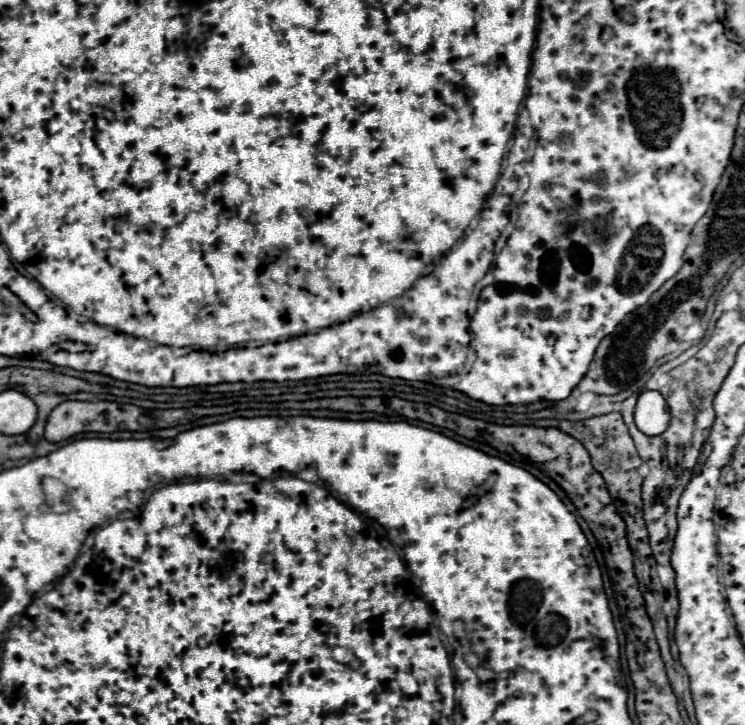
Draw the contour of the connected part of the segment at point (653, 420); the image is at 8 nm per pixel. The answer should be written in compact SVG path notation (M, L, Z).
M643 390L639 394L637 406L635 406L635 424L637 428L647 436L657 436L659 432L665 432L671 414L667 408L665 398L657 390Z

